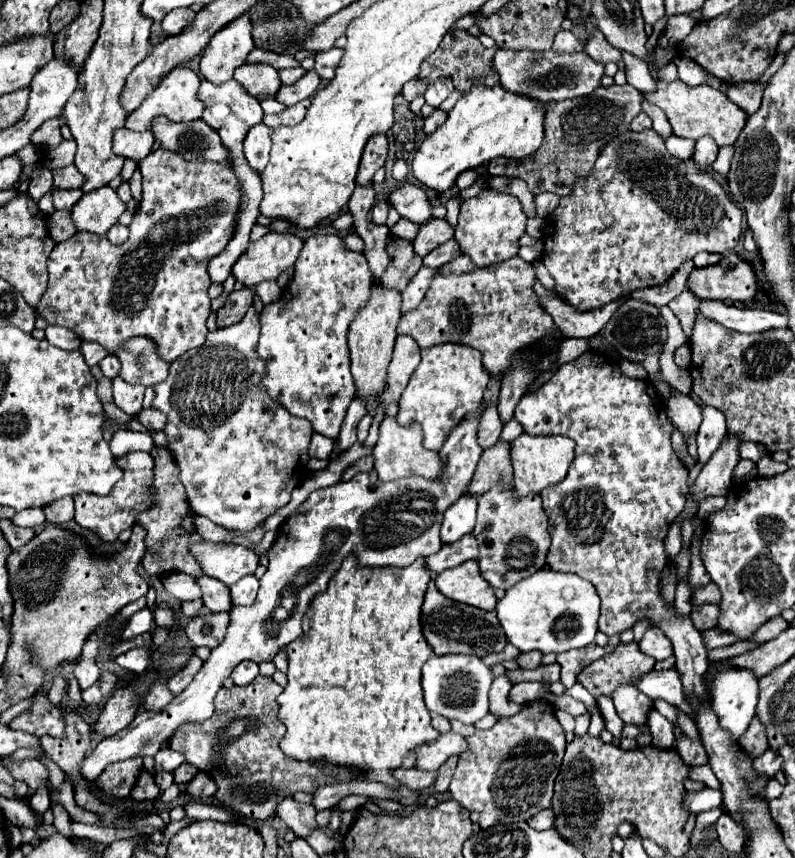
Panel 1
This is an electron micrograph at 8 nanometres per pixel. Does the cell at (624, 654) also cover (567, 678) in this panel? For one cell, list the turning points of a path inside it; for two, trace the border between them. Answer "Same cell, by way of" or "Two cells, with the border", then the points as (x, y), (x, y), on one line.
Two cells, with the border (577, 682), (578, 675), (585, 669), (585, 666), (591, 665), (592, 663), (594, 663), (594, 661), (597, 661), (602, 657), (608, 656), (621, 642)

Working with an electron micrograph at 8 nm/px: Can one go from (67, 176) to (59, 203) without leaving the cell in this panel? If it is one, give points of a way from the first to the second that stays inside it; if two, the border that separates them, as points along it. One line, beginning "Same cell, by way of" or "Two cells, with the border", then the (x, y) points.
Two cells, with the border (53, 189), (68, 190), (80, 188)

